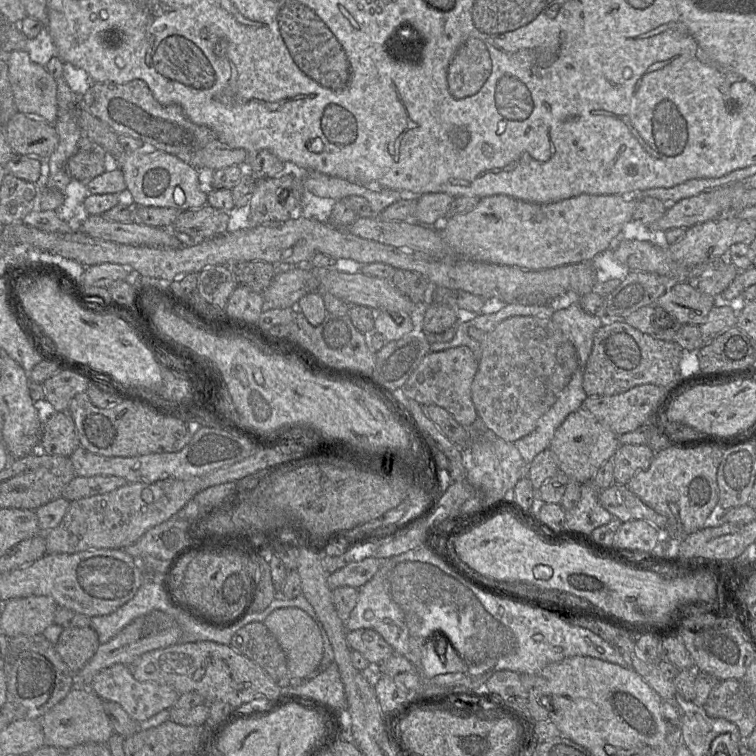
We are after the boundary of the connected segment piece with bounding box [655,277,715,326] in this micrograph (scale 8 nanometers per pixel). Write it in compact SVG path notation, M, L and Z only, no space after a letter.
M694 278L678 282L660 296L656 307L662 308L681 325L701 325L715 304L715 297L702 293L694 285Z

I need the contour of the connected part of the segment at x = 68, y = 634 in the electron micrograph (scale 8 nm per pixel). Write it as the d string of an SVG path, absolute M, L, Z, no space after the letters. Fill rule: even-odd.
M90 626L66 628L60 634L55 649L73 674L77 674L96 653L100 642Z

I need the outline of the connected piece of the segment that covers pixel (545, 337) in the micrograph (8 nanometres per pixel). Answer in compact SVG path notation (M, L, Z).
M513 316L484 334L480 342L481 358L471 386L471 398L482 424L499 438L514 443L531 433L538 420L553 406L558 395L579 366L573 344L557 328L551 318Z

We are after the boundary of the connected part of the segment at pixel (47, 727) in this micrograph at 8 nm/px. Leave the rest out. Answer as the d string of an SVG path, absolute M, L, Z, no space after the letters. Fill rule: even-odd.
M76 685L50 710L39 718L45 745L67 750L84 743L107 744L115 733L103 707L103 700L88 687Z

